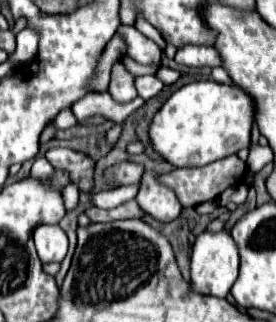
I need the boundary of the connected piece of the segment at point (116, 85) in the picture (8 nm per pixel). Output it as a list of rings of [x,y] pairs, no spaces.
[[[122,60],[114,62],[114,66],[112,66],[112,76],[110,76],[108,94],[110,94],[116,102],[120,102],[120,104],[130,102],[130,100],[134,100],[134,98],[138,96],[138,92],[136,92],[136,88],[134,88],[134,76],[124,68]]]

